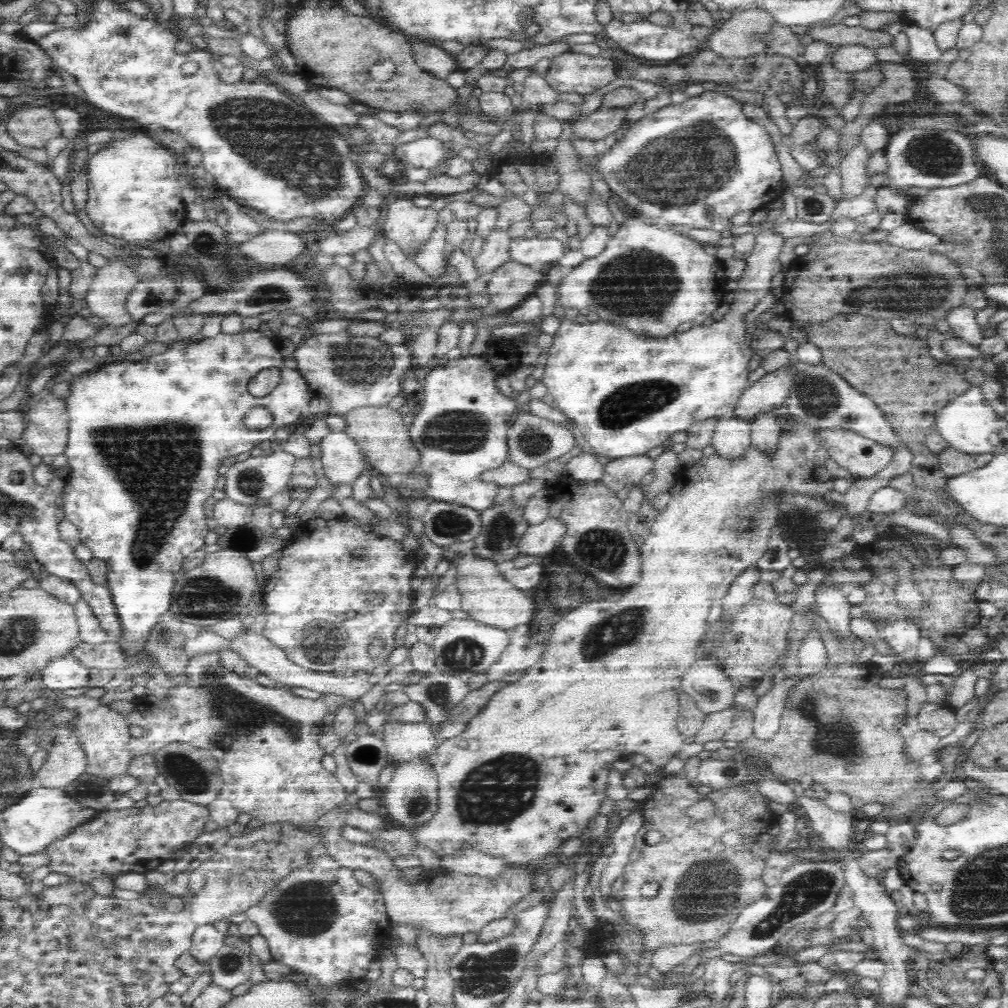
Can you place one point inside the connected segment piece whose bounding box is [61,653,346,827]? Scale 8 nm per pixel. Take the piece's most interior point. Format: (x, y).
(265, 739)

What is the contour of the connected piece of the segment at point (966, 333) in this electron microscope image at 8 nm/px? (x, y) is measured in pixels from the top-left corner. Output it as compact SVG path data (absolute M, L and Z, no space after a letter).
M968 297L945 314L946 322L950 325L954 337L960 338L974 347L978 347L983 340L982 326L975 319L976 312L972 297Z

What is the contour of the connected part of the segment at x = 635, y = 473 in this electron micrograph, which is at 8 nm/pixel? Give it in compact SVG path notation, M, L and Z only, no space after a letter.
M647 455L611 459L602 465L599 483L618 494L620 490L636 487L643 476L650 474L652 459Z

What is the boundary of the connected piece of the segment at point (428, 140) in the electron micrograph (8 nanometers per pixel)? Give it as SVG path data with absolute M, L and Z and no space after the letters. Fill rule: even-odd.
M426 136L406 143L401 153L404 163L432 170L438 166L443 157L443 142L438 138Z

